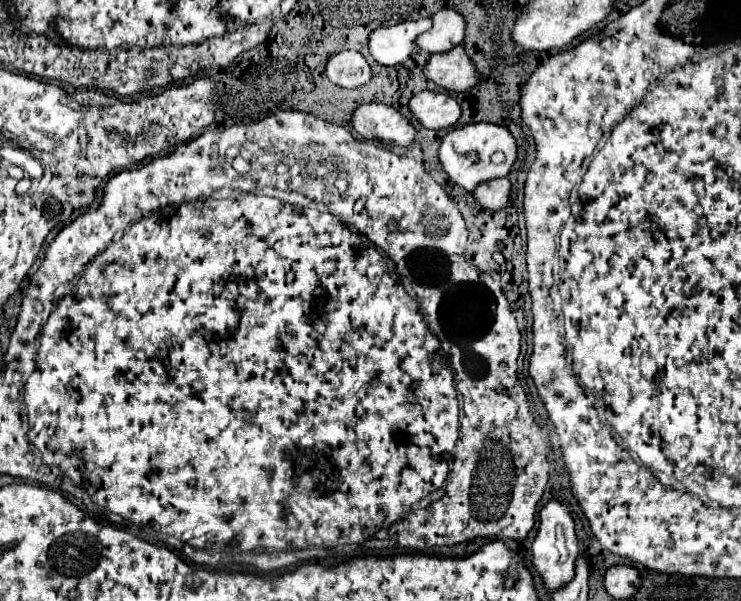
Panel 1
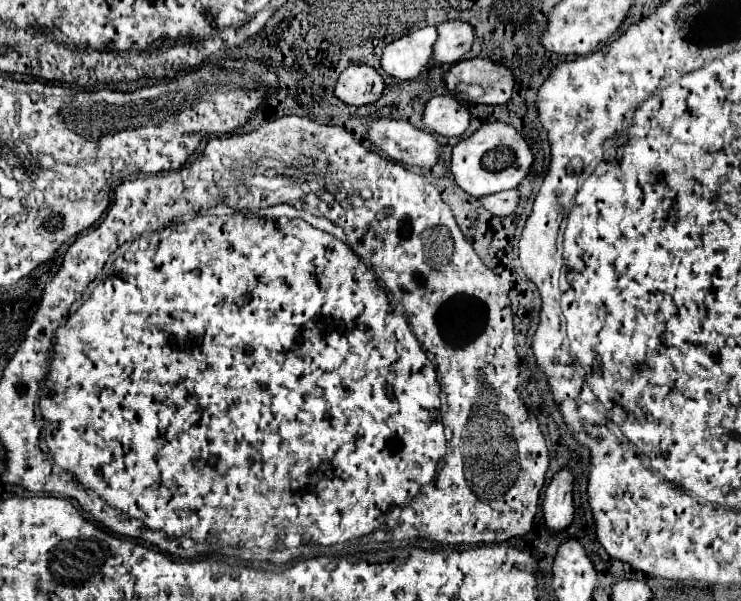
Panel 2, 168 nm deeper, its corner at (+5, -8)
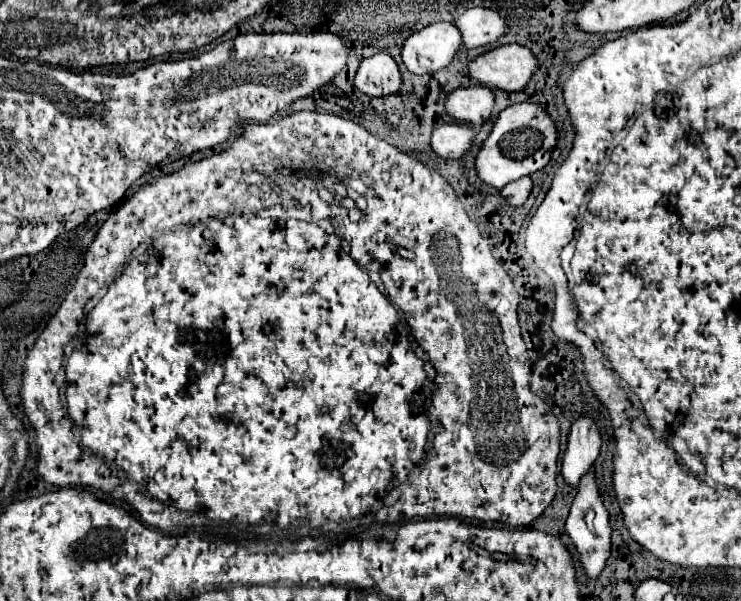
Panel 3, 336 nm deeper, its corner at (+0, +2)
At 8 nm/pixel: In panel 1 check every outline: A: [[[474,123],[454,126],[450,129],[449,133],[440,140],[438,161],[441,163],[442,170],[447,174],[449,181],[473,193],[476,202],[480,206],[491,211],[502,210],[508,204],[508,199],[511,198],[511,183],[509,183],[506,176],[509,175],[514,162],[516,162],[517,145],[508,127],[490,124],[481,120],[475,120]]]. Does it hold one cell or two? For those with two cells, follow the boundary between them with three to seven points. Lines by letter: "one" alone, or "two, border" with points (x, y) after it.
A: two, border (505, 177), (486, 179), (472, 192)

